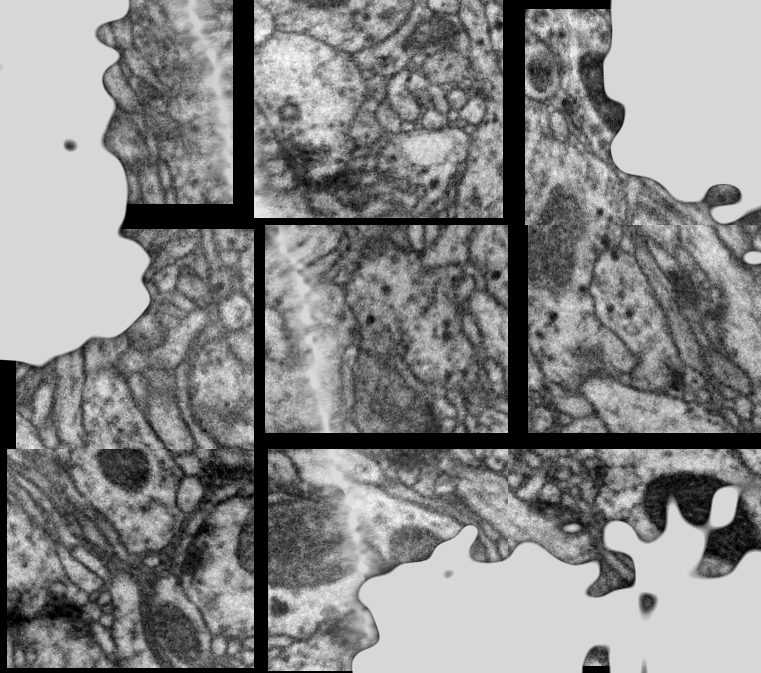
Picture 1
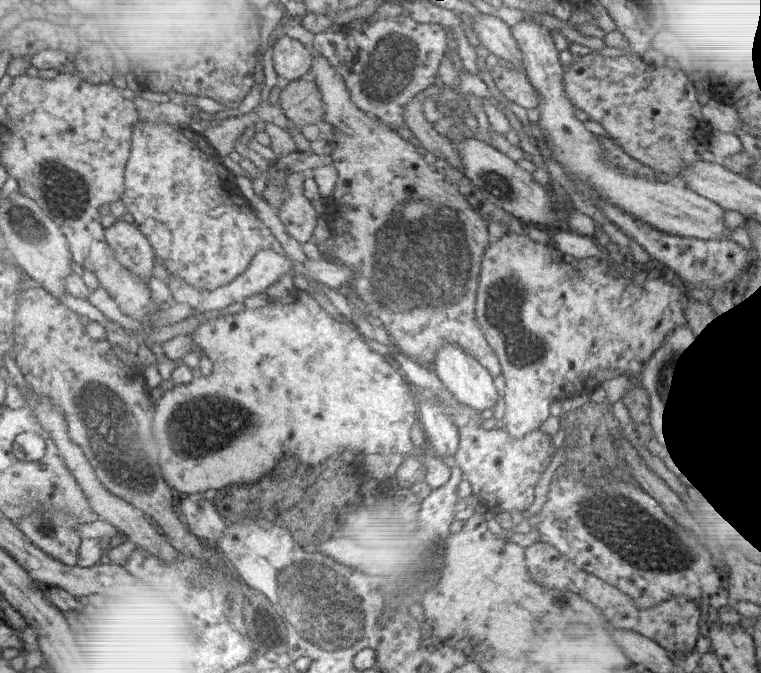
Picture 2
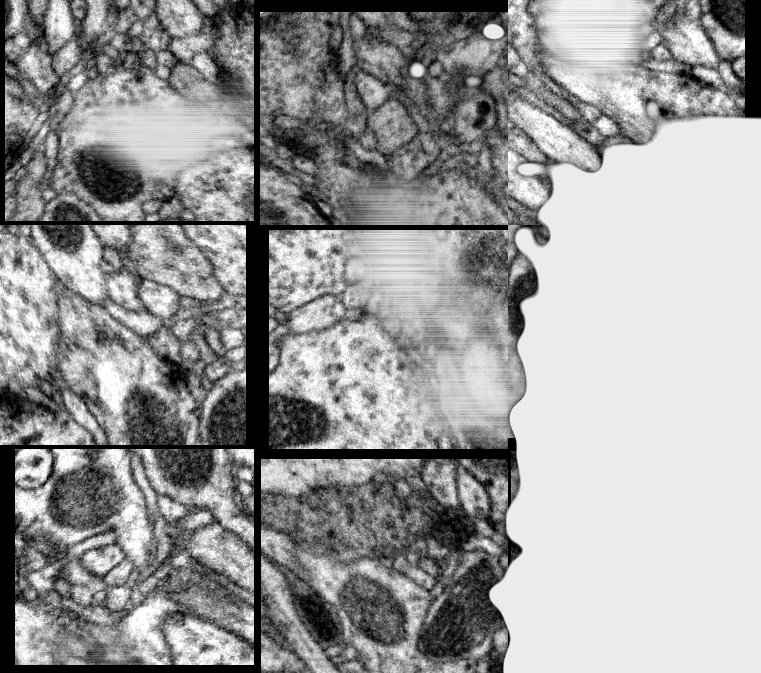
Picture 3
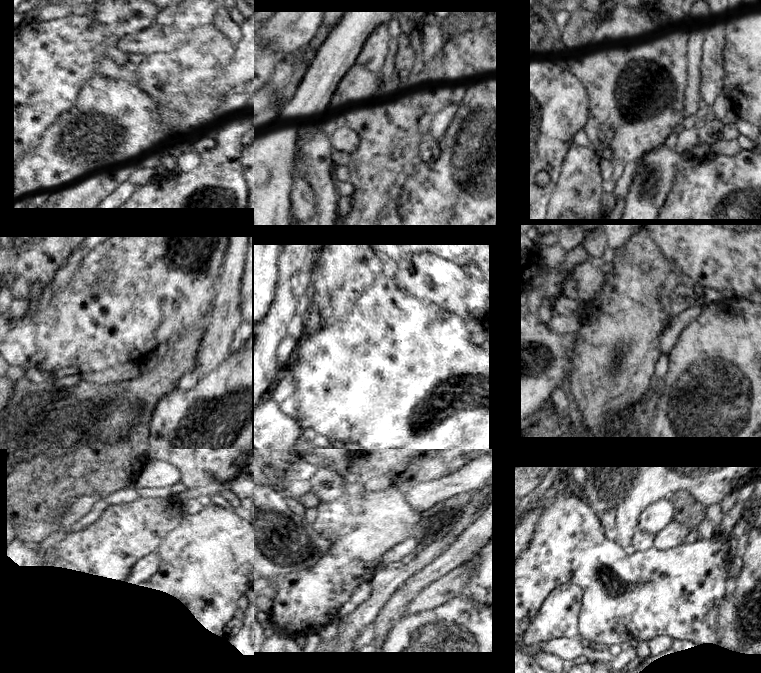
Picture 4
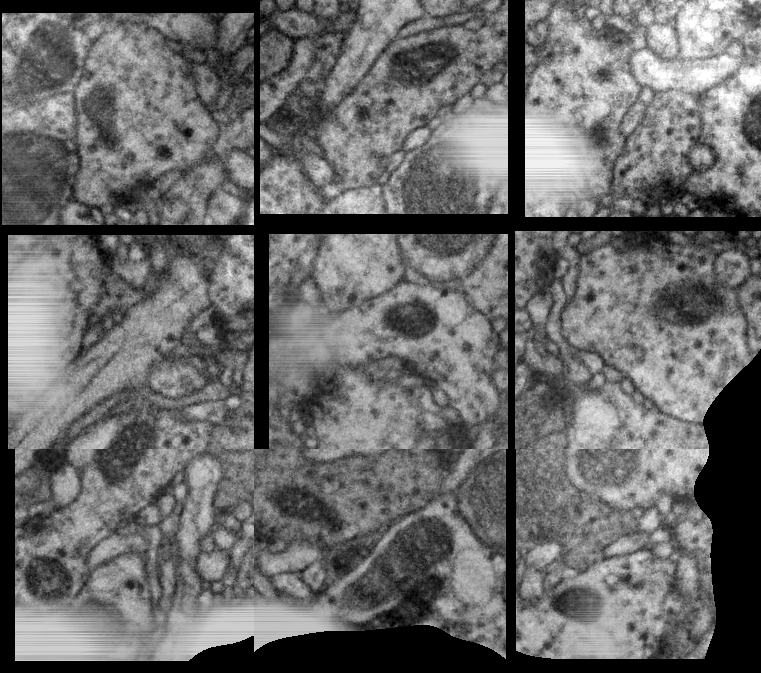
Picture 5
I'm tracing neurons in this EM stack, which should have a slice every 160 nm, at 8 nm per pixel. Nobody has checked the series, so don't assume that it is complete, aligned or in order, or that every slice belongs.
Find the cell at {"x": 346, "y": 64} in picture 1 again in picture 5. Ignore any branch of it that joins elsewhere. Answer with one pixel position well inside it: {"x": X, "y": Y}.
{"x": 436, "y": 201}

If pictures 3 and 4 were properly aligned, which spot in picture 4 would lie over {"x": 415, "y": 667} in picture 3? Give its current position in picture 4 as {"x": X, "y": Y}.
{"x": 329, "y": 574}

